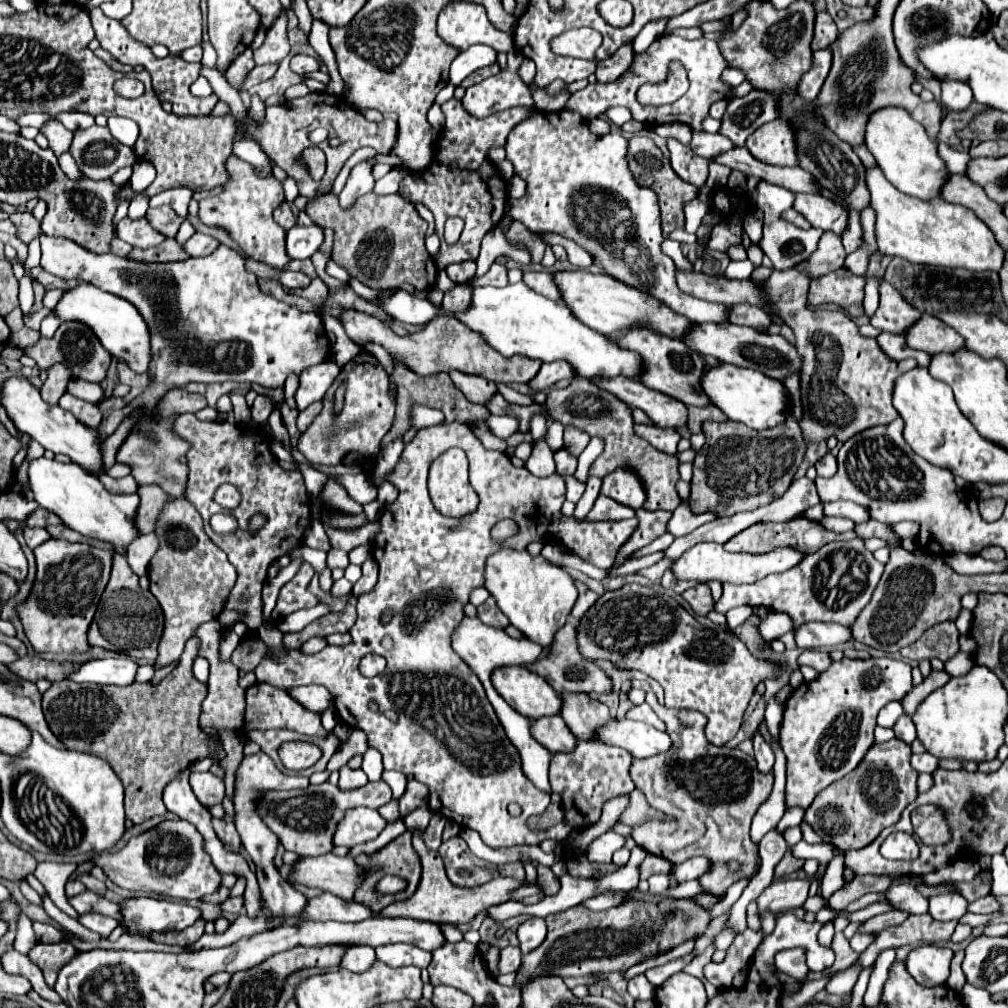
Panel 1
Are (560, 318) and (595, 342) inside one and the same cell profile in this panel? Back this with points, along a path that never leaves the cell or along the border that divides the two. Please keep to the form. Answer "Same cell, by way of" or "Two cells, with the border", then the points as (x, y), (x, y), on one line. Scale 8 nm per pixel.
Same cell, by way of (577, 332)

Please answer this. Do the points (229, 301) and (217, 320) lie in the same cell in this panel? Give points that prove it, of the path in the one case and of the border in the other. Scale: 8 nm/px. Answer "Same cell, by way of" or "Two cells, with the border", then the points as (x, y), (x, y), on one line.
Same cell, by way of (219, 308)

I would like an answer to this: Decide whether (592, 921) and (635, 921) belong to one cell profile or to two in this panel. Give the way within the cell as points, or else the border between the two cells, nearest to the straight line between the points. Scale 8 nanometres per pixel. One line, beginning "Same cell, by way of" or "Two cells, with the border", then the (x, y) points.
Same cell, by way of (613, 916)

